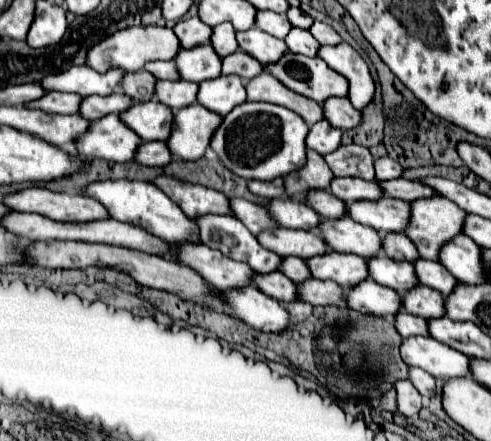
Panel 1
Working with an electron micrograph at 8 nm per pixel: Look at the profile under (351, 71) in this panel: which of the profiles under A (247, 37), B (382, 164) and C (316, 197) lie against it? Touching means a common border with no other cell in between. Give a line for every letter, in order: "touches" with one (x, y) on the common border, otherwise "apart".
A: apart
B: apart
C: apart

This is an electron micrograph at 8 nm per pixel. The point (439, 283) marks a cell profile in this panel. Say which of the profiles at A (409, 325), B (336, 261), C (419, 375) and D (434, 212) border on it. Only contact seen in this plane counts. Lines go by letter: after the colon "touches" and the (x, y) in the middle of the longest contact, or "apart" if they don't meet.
A: apart
B: apart
C: apart
D: touches (429, 259)

